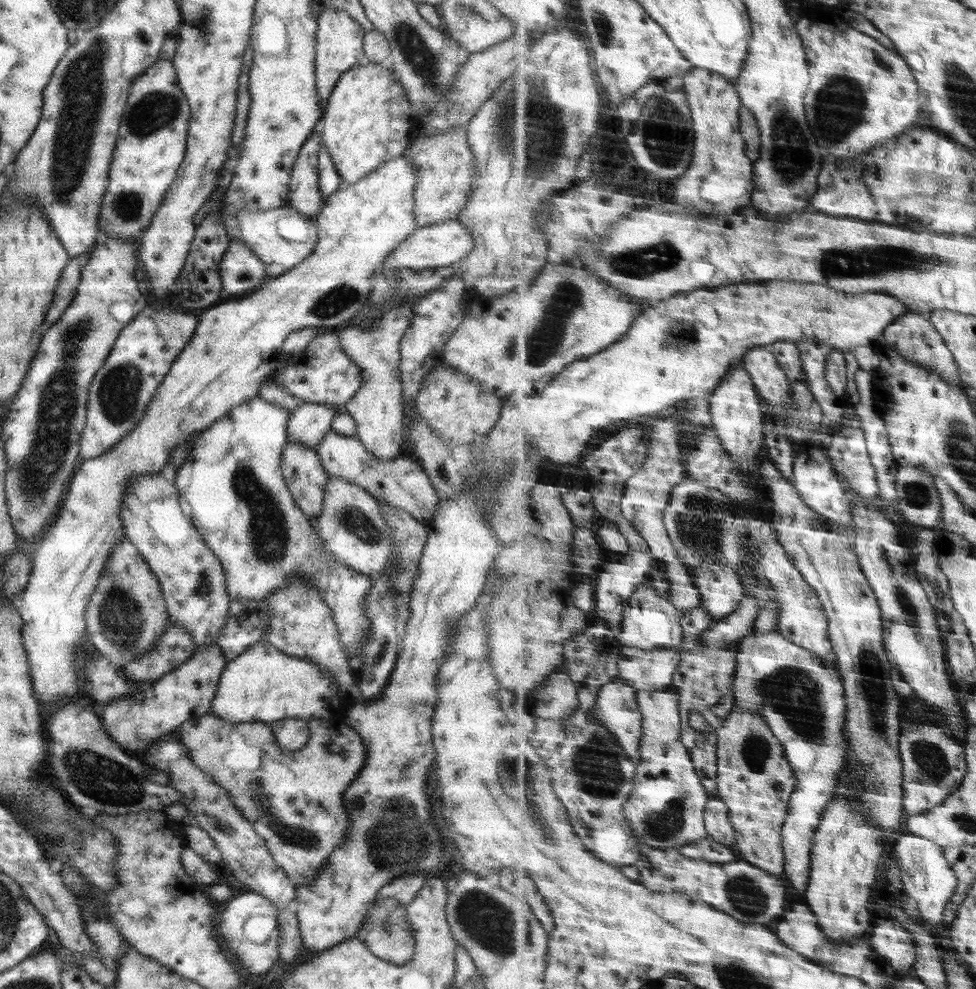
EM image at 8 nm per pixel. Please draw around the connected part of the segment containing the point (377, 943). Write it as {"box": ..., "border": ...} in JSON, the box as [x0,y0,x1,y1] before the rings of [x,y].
{"box":[355,896,416,965],"border":[[[376,896],[355,938],[360,940],[374,956],[395,965],[403,965],[412,960],[416,948],[414,932],[410,926],[407,922],[406,906],[403,906],[398,899]]]}

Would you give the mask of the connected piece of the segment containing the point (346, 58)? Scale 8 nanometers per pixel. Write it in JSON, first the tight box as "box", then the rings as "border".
{"box":[315,10,366,108],"border":[[[323,10],[317,18],[317,38],[315,46],[315,78],[318,95],[322,99],[322,105],[326,108],[328,97],[338,83],[342,73],[362,64],[365,61],[363,52],[363,40],[366,30],[362,28],[355,18],[345,10]]]}

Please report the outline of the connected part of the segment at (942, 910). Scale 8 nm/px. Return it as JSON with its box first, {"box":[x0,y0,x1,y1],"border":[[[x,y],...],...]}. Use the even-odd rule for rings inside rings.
{"box":[895,832,959,929],"border":[[[906,832],[897,840],[895,849],[898,860],[902,862],[902,880],[906,884],[906,890],[918,902],[921,916],[933,929],[937,924],[945,924],[947,907],[953,902],[959,885],[957,871],[946,856],[946,848],[922,835]]]}

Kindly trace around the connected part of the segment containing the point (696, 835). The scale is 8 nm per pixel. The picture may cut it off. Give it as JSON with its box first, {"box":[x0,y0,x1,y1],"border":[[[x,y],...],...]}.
{"box":[624,687,712,848],"border":[[[676,687],[662,692],[638,692],[638,703],[644,714],[644,738],[640,751],[646,758],[638,764],[634,780],[638,790],[634,790],[624,813],[632,821],[634,830],[638,830],[638,838],[656,848],[682,848],[709,836],[705,812],[712,795],[698,773],[693,754],[682,742],[680,694]]]}

